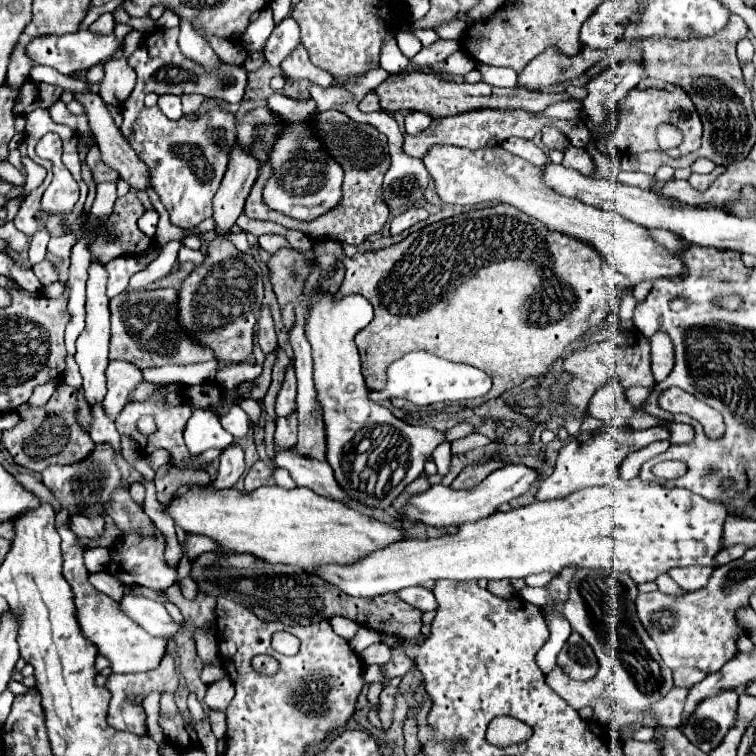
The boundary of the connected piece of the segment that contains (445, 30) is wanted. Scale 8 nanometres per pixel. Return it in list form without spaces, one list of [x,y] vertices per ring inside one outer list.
[[[458,18],[458,20],[442,24],[442,26],[436,28],[435,32],[441,39],[458,40],[464,32],[464,26],[466,29],[466,23],[462,19]]]

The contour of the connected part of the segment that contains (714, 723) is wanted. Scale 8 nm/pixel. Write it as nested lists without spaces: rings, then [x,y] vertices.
[[[726,690],[718,696],[702,700],[692,718],[684,726],[684,736],[704,752],[718,748],[734,726],[738,716],[738,694]]]

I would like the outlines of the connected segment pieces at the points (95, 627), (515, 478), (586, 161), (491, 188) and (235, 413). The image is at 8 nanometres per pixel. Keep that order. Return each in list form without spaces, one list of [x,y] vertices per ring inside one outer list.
[[[60,510],[56,516],[58,522],[58,532],[62,536],[62,558],[64,558],[64,578],[68,580],[72,592],[74,592],[74,606],[76,606],[76,618],[80,624],[82,634],[86,636],[86,640],[90,640],[100,656],[110,660],[110,668],[116,674],[130,674],[130,672],[144,672],[144,670],[152,670],[156,668],[160,656],[164,656],[166,650],[166,638],[160,636],[150,636],[144,628],[136,626],[136,622],[128,620],[128,616],[116,612],[116,602],[102,594],[100,590],[96,590],[88,576],[88,568],[84,566],[84,548],[78,540],[78,536],[64,526],[64,522],[68,520],[68,512]]]
[[[504,464],[502,468],[488,474],[478,486],[474,486],[470,490],[452,490],[450,486],[444,486],[444,484],[430,486],[428,492],[418,494],[408,502],[408,506],[404,508],[400,518],[424,522],[424,524],[430,524],[430,526],[450,526],[450,524],[462,526],[466,522],[476,522],[476,520],[492,516],[500,508],[500,504],[510,502],[510,500],[526,494],[538,478],[540,478],[538,470],[534,470],[530,466]]]
[[[568,146],[566,152],[564,152],[562,164],[564,164],[566,168],[576,168],[578,172],[584,172],[584,174],[588,174],[588,176],[594,172],[594,160],[592,160],[592,156],[588,154],[588,150],[584,150],[584,148]]]
[[[434,144],[424,156],[424,166],[436,182],[436,192],[444,202],[450,204],[482,204],[482,202],[502,202],[518,208],[530,218],[540,220],[552,232],[572,236],[588,246],[592,246],[602,260],[618,268],[630,282],[638,284],[644,280],[656,280],[660,276],[680,276],[684,266],[672,254],[668,254],[660,244],[656,244],[646,228],[626,220],[616,212],[604,212],[604,208],[592,208],[580,204],[580,200],[568,200],[552,188],[544,186],[540,180],[540,168],[528,164],[506,152],[502,146],[486,146],[478,150],[468,150],[460,146]]]
[[[236,404],[232,406],[228,416],[220,418],[220,422],[234,436],[234,440],[240,440],[248,432],[248,428],[250,428],[250,420],[248,420],[246,412],[240,406],[236,406]]]

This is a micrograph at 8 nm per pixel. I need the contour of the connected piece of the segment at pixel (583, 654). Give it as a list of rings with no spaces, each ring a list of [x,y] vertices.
[[[578,632],[570,634],[568,642],[558,654],[558,666],[574,680],[588,680],[598,672],[598,660],[594,656],[594,650]]]

